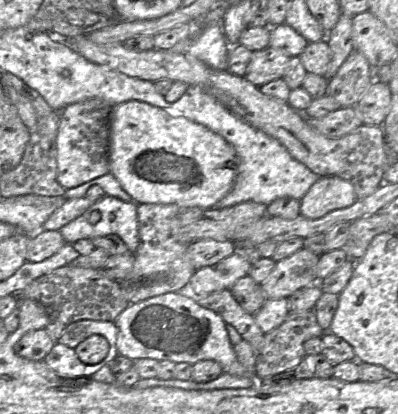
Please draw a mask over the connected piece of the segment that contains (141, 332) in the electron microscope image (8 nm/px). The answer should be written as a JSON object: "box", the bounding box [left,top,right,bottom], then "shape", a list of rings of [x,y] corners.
{"box":[114,292,255,376],"shape":[[[179,292],[164,293],[130,304],[114,322],[118,329],[117,351],[132,361],[150,358],[193,365],[202,360],[213,360],[230,375],[255,376],[254,371],[247,369],[238,361],[223,318]]]}

